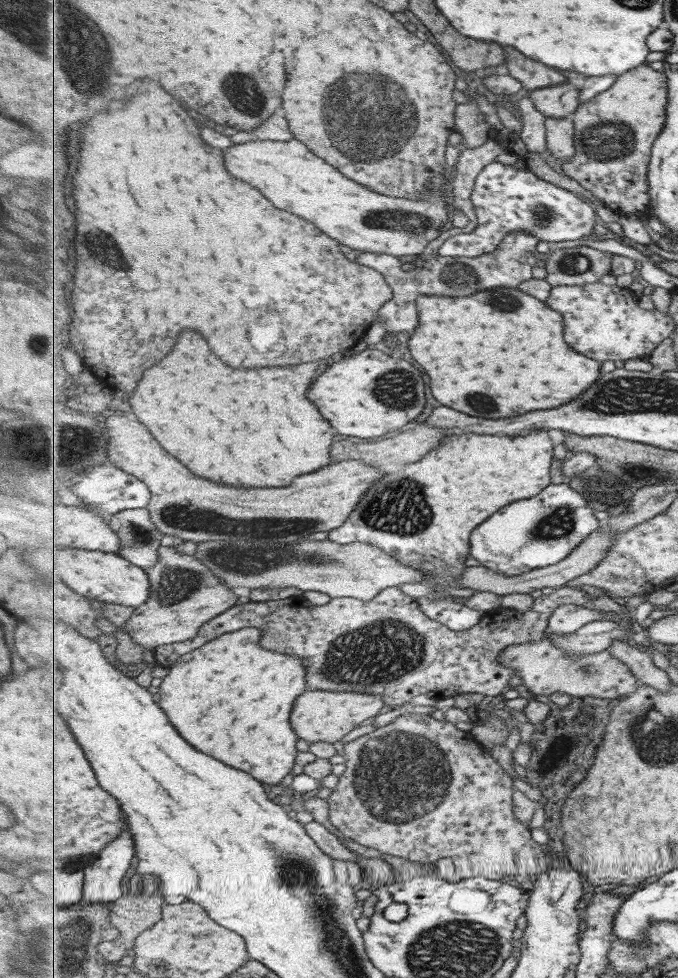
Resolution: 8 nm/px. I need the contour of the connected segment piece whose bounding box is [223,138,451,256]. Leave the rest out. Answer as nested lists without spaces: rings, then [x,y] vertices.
[[[253,138],[242,144],[233,144],[223,149],[223,160],[229,174],[239,176],[241,180],[247,180],[249,184],[255,184],[277,208],[283,208],[287,212],[295,212],[313,224],[319,224],[323,232],[327,232],[331,238],[339,240],[339,243],[353,250],[361,252],[380,252],[381,254],[395,255],[420,255],[426,250],[426,246],[433,240],[437,240],[443,230],[449,227],[451,220],[445,192],[441,191],[441,184],[446,188],[442,177],[433,178],[426,193],[421,200],[409,200],[407,197],[385,196],[377,194],[367,186],[361,186],[359,182],[347,178],[343,172],[339,172],[335,166],[325,162],[323,157],[317,156],[300,140],[295,138],[288,141],[261,140]]]

